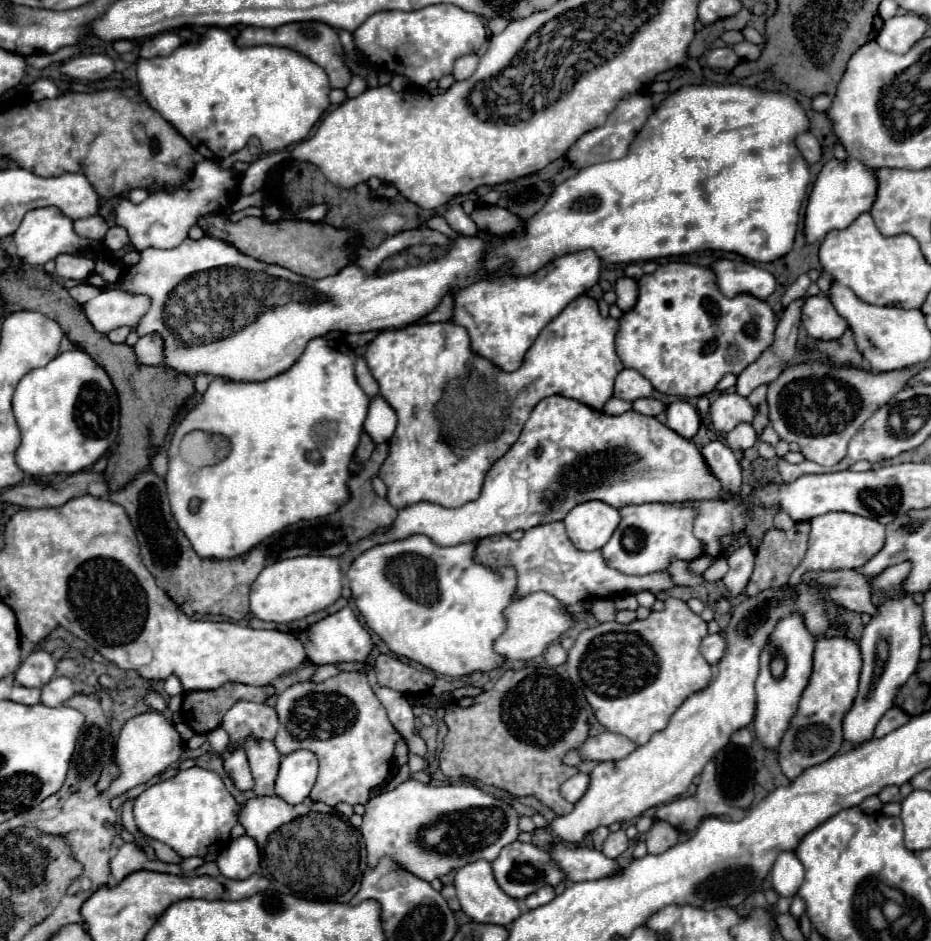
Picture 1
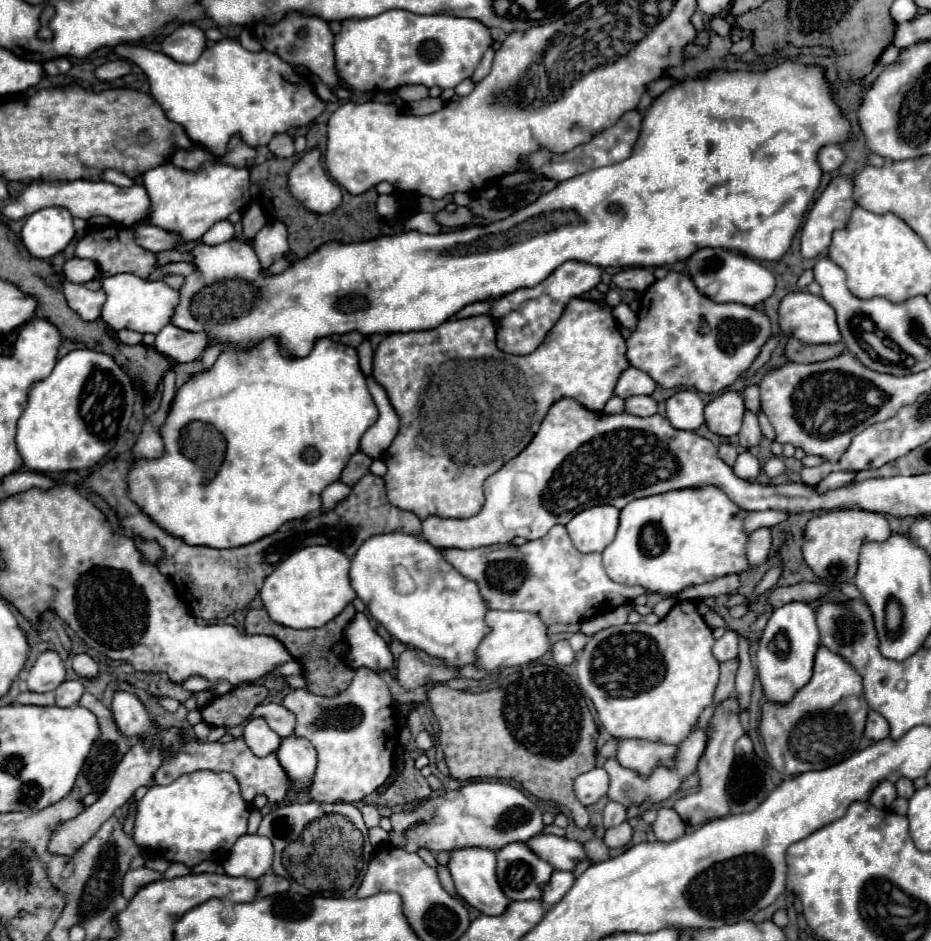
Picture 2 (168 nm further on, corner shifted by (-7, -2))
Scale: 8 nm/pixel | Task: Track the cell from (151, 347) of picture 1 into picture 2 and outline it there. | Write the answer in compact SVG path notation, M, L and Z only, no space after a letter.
M167 325L157 333L155 349L179 363L195 361L209 347L211 339L207 333L191 333L175 325Z

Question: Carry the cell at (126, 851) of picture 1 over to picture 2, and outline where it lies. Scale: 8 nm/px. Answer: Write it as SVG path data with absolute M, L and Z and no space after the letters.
M139 867L139 869L127 871L127 875L125 875L125 879L123 879L123 897L125 897L127 901L131 901L131 897L133 897L141 887L145 887L145 885L149 885L149 883L153 883L153 881L157 881L157 879L161 879L161 877L163 877L161 873L157 873L157 871L153 871L153 869L147 869L147 867Z

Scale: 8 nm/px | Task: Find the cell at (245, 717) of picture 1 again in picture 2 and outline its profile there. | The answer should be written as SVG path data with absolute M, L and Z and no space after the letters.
M261 703L259 707L255 707L253 717L265 717L269 727L279 737L289 737L295 729L295 715L277 703Z

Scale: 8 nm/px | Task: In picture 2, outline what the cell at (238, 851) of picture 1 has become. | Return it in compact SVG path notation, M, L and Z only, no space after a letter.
M241 835L233 845L229 859L223 863L223 869L231 877L249 877L259 879L271 869L273 863L273 843L261 835Z

